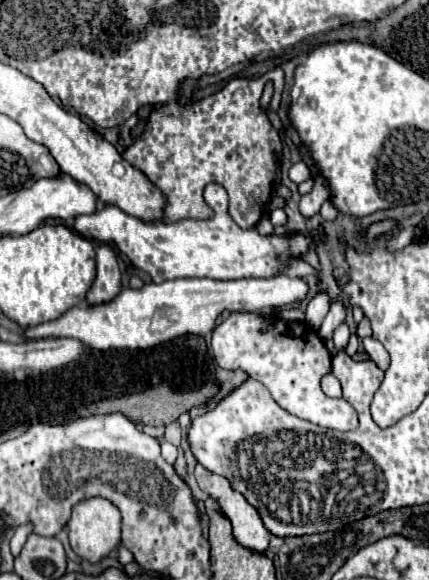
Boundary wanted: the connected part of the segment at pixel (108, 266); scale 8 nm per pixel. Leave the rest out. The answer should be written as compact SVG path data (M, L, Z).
M98 244L96 248L96 278L86 296L88 304L100 304L112 300L120 292L120 270L116 254L110 244Z

